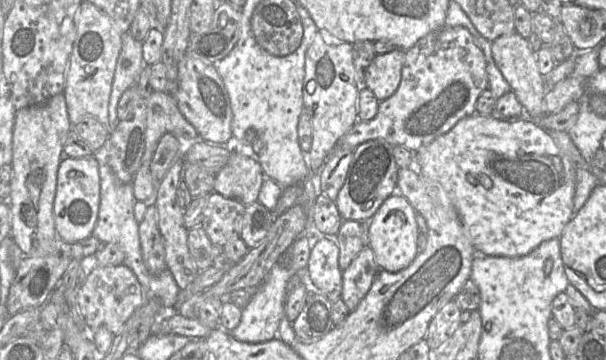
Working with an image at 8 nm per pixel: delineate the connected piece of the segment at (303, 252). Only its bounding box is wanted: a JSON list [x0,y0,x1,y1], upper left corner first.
[230,237,315,343]

